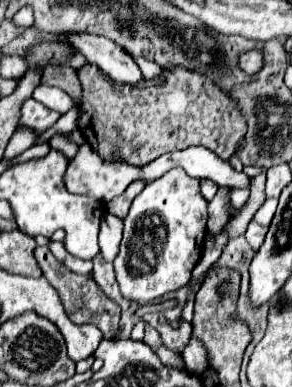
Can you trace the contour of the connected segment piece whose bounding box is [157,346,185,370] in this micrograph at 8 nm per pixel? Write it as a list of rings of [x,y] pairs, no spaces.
[[[161,346],[161,348],[157,350],[157,356],[159,356],[159,360],[161,360],[165,366],[177,368],[177,370],[185,370],[185,364],[181,364],[181,354],[177,354],[177,352]]]

